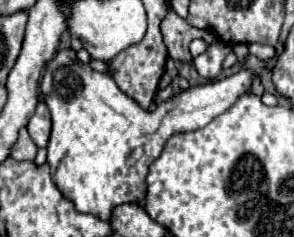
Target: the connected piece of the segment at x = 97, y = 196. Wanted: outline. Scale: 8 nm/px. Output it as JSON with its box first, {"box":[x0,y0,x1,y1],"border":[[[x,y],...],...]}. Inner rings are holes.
{"box":[40,49,252,221],"border":[[[72,49],[58,51],[58,55],[46,63],[40,91],[44,95],[44,103],[50,109],[52,115],[52,133],[48,141],[48,165],[50,175],[56,187],[62,191],[64,199],[72,201],[76,211],[80,213],[92,213],[102,221],[110,221],[114,207],[124,203],[136,203],[144,207],[146,201],[146,173],[148,167],[160,157],[164,143],[174,133],[188,133],[200,127],[206,127],[214,117],[230,109],[236,99],[250,89],[252,73],[246,69],[240,69],[236,75],[226,77],[222,81],[210,81],[206,85],[190,87],[172,99],[160,103],[154,111],[144,111],[136,101],[132,101],[128,95],[124,95],[114,79],[110,75],[102,75],[94,71],[90,65],[80,65],[76,59],[76,53]]]}

